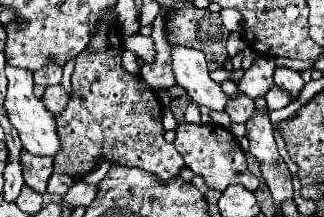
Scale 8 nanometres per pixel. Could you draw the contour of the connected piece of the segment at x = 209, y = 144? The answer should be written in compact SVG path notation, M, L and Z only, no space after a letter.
M183 123L177 127L177 139L175 149L185 161L185 167L191 169L195 175L201 175L209 189L225 191L229 185L243 185L249 191L257 191L259 181L255 175L247 169L247 159L243 149L239 147L239 141L221 125L189 125Z

